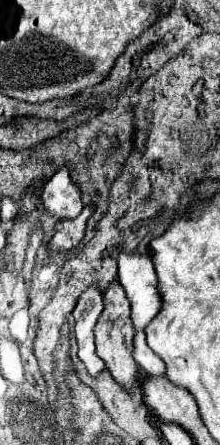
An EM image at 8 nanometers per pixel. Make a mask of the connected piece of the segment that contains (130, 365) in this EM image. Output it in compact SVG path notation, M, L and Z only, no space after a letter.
M116 281L110 285L110 289L104 291L104 311L98 317L98 323L94 327L96 335L96 353L104 359L106 369L114 375L114 379L124 387L130 389L140 383L140 367L132 357L132 339L134 339L134 327L130 323L130 301L124 295L122 285Z

